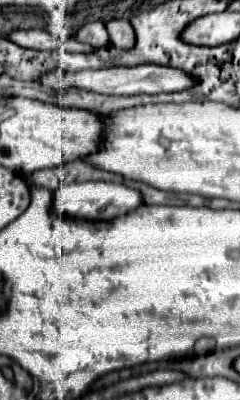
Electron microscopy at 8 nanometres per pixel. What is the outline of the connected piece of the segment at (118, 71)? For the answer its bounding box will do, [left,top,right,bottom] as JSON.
[37,65,195,95]

